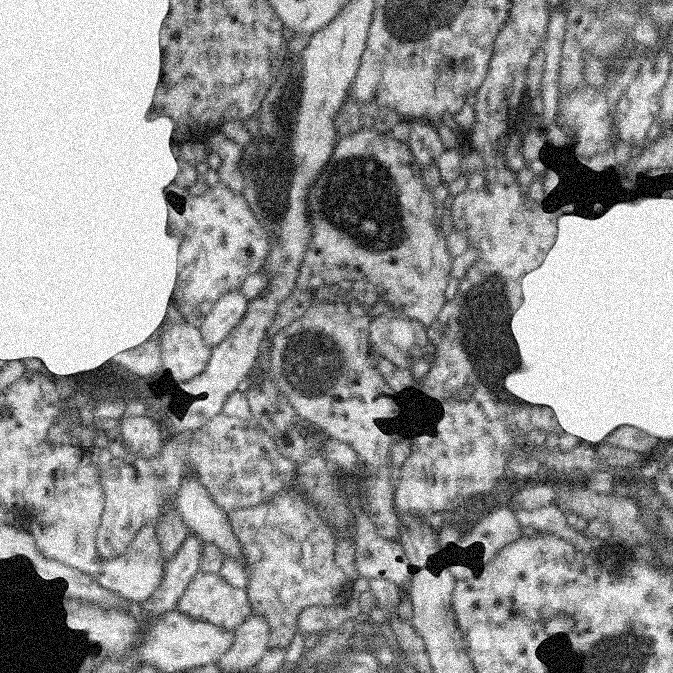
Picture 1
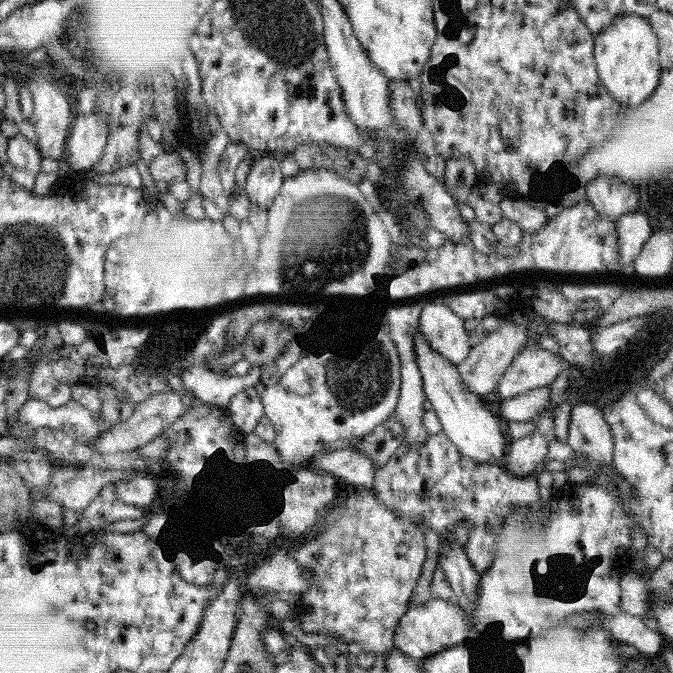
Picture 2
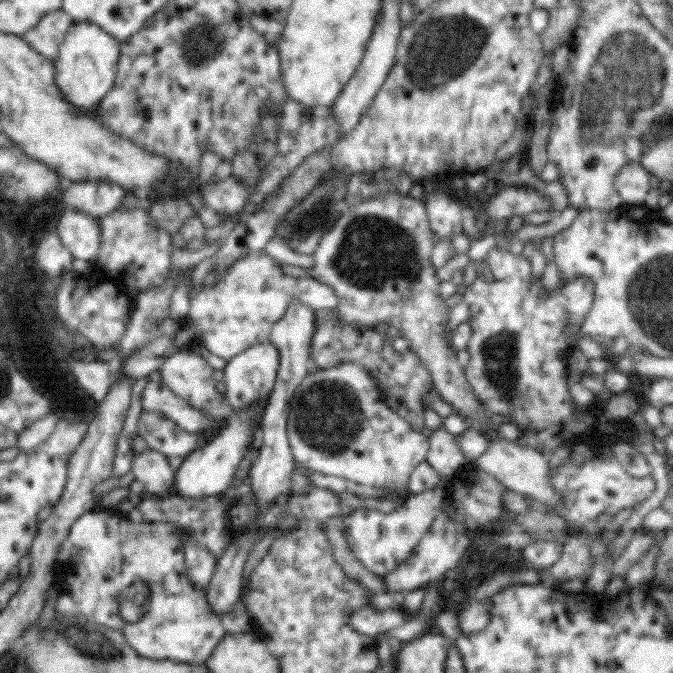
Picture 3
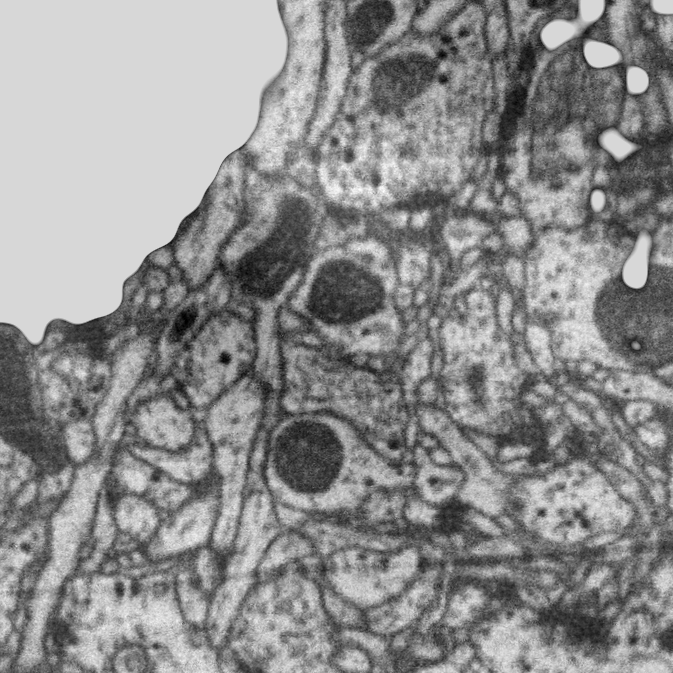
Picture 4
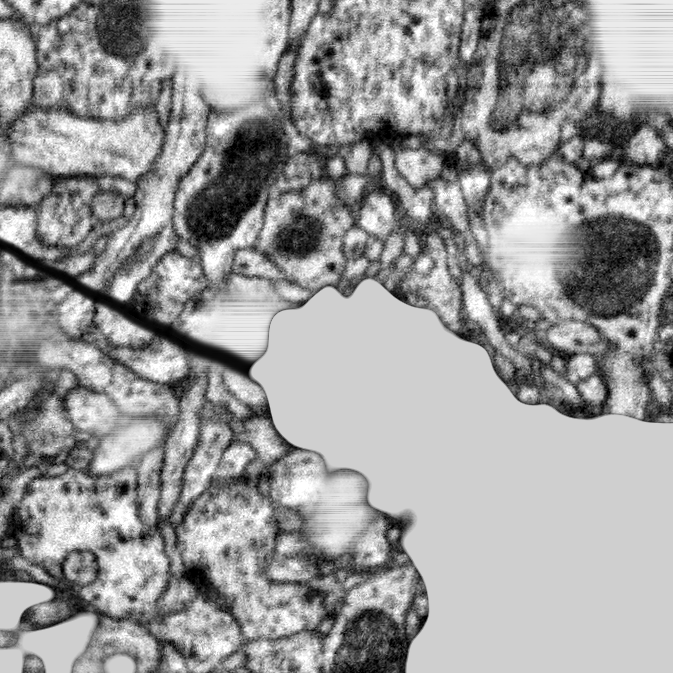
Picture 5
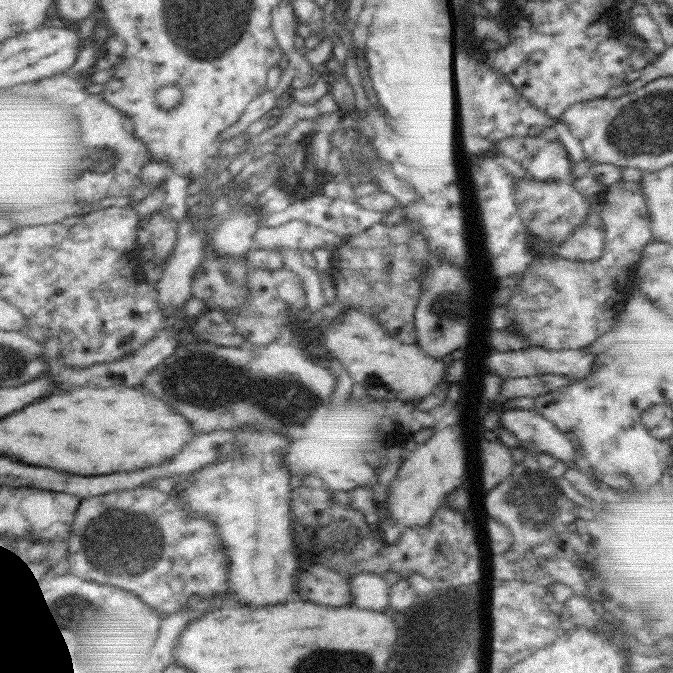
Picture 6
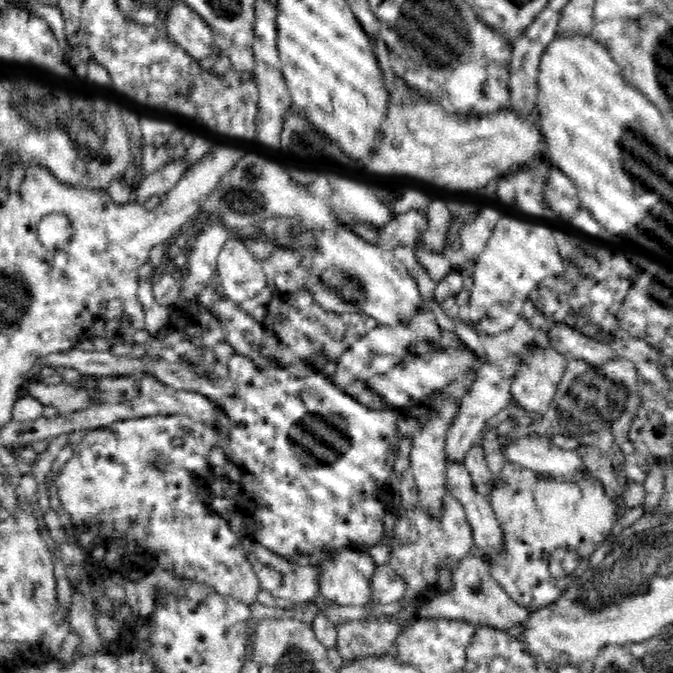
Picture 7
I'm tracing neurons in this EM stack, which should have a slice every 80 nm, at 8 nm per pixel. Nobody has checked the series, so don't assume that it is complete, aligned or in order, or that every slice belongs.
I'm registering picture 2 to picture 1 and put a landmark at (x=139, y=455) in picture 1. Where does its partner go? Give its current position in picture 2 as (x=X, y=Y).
(x=521, y=482)

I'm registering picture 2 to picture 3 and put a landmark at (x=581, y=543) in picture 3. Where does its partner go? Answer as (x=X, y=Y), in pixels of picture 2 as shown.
(x=101, y=482)

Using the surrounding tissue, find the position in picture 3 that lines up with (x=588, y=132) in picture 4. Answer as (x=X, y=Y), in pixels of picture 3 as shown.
(x=629, y=114)

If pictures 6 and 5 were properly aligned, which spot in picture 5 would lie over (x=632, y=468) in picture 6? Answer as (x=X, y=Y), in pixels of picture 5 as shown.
(x=43, y=529)

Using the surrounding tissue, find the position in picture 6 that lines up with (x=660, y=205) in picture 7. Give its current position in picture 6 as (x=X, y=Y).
(x=399, y=671)

